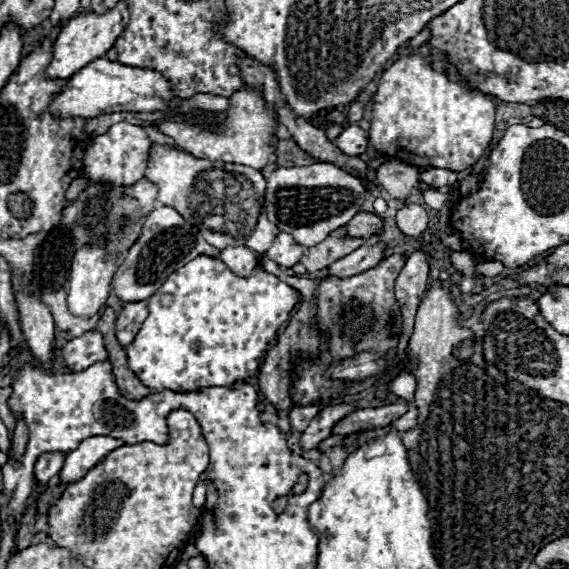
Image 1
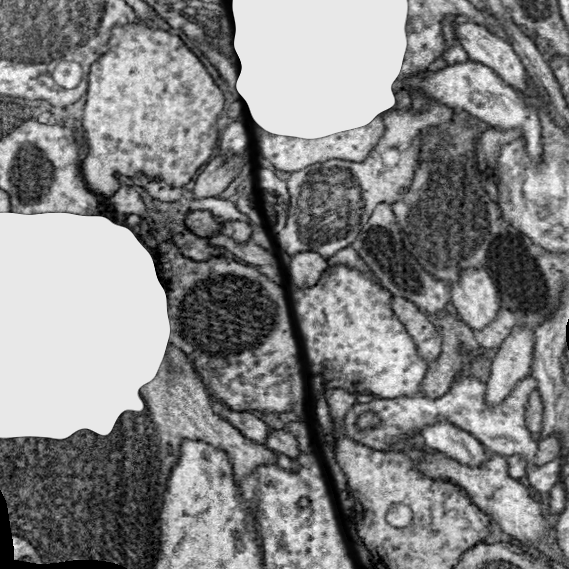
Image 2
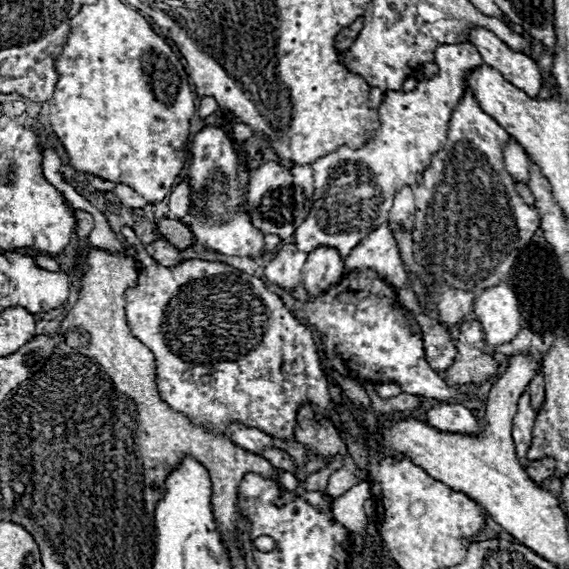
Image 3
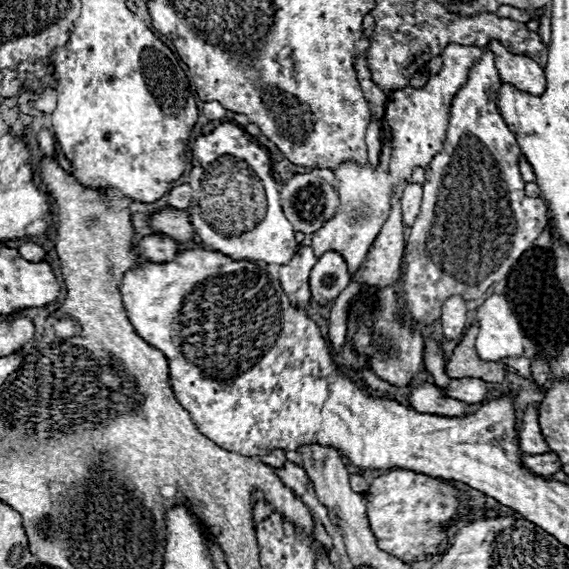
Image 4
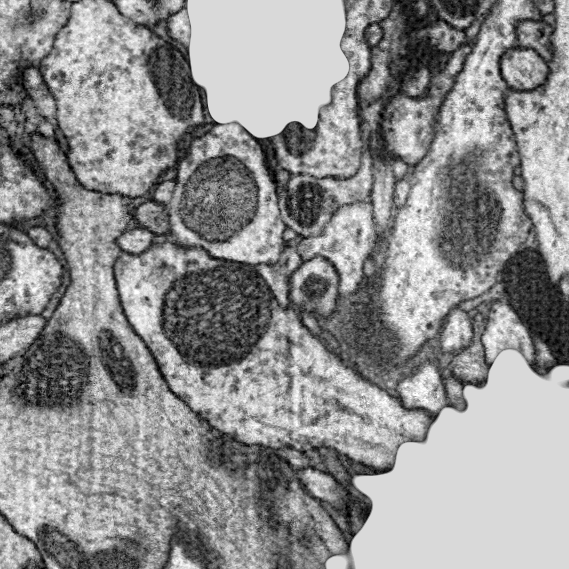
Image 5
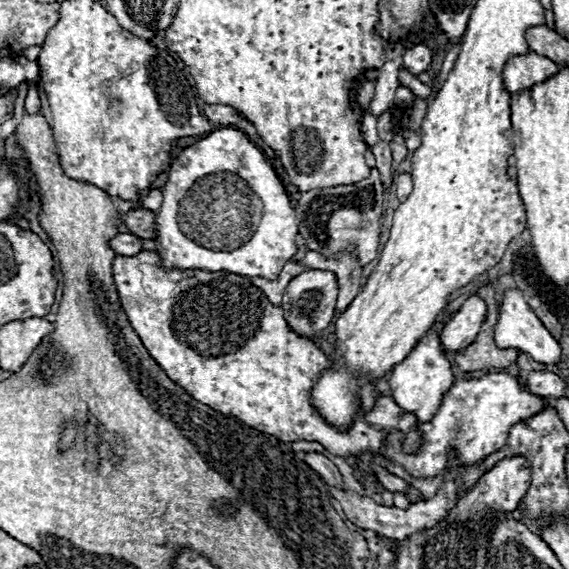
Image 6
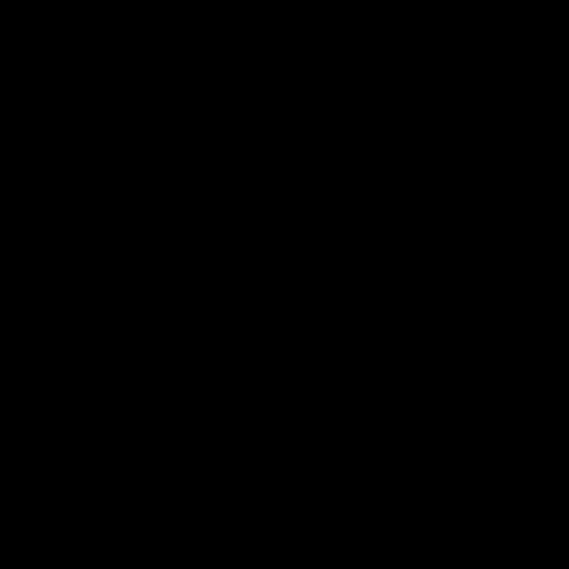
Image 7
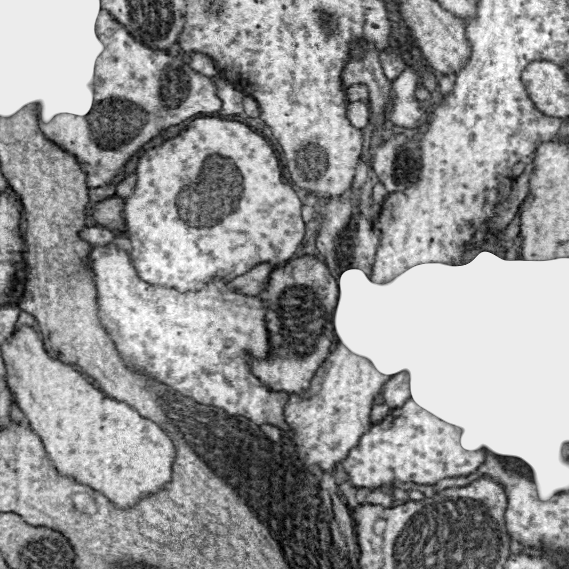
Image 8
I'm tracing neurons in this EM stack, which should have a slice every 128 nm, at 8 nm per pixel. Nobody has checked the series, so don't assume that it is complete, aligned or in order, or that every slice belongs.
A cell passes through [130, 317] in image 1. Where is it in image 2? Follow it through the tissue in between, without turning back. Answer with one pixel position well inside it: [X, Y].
[426, 336]

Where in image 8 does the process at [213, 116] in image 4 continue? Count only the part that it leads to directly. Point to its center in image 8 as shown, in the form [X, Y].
[233, 98]

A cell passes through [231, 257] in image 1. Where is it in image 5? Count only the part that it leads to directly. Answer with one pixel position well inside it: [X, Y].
[314, 285]

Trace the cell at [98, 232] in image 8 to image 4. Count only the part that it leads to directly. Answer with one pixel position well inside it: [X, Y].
[156, 249]

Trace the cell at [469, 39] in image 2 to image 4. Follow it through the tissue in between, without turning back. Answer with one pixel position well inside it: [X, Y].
[520, 72]

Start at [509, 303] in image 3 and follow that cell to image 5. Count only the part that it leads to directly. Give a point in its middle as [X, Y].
[507, 340]

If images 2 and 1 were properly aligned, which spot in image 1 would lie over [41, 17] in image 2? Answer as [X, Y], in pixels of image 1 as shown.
[539, 20]

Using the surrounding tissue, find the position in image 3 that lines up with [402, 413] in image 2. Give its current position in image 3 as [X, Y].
[417, 411]

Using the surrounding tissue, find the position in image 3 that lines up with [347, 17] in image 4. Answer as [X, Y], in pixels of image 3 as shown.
[343, 12]

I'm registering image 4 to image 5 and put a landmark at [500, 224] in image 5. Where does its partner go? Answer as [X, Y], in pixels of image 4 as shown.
[507, 231]

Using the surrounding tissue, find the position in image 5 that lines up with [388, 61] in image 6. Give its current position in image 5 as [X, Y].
[393, 60]

